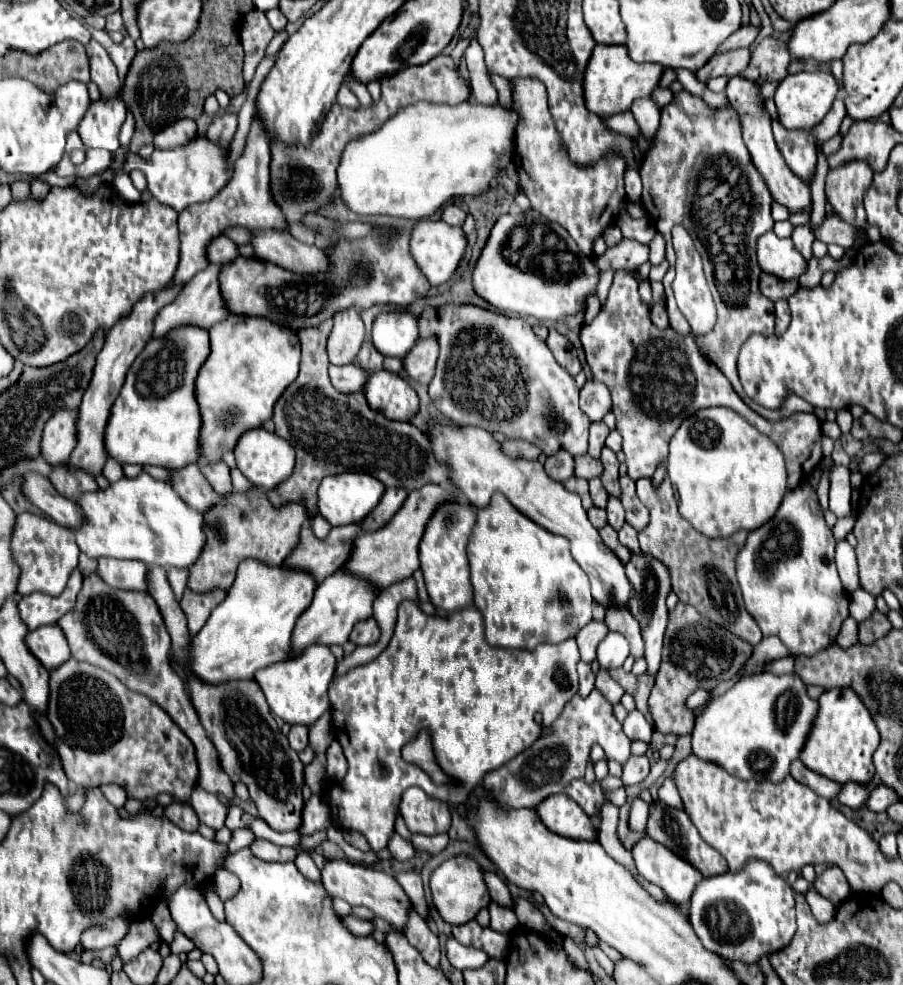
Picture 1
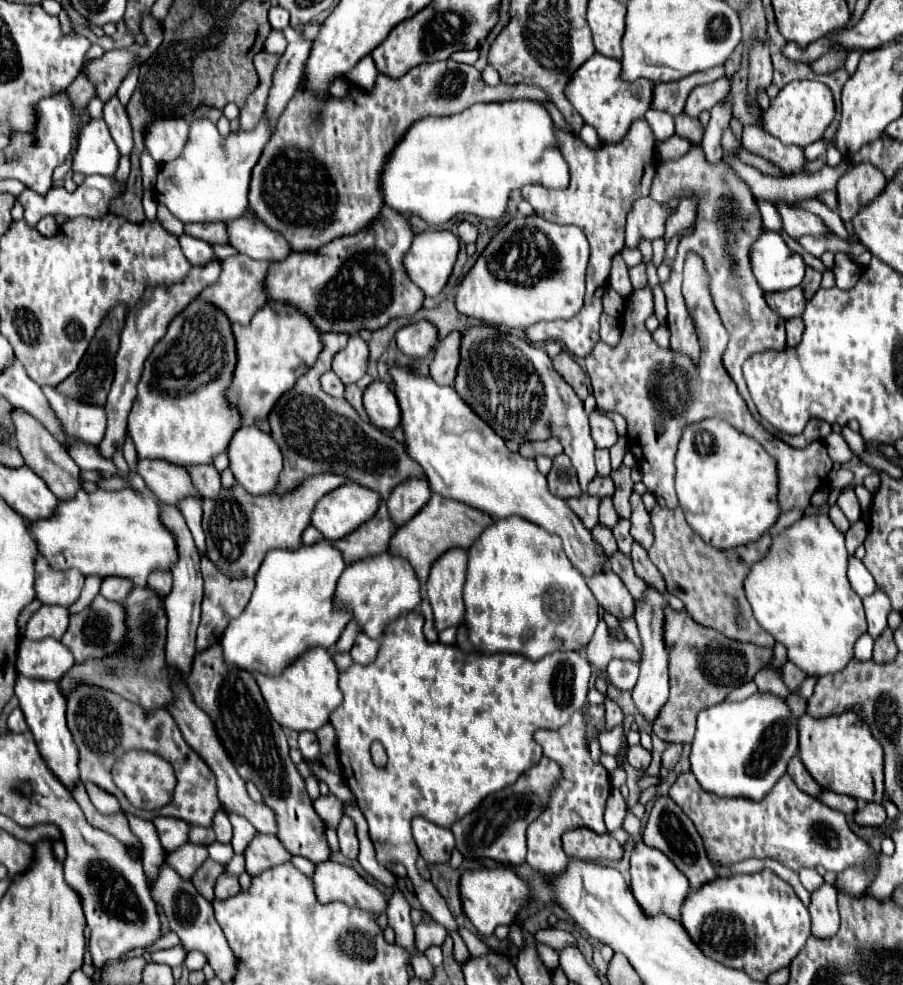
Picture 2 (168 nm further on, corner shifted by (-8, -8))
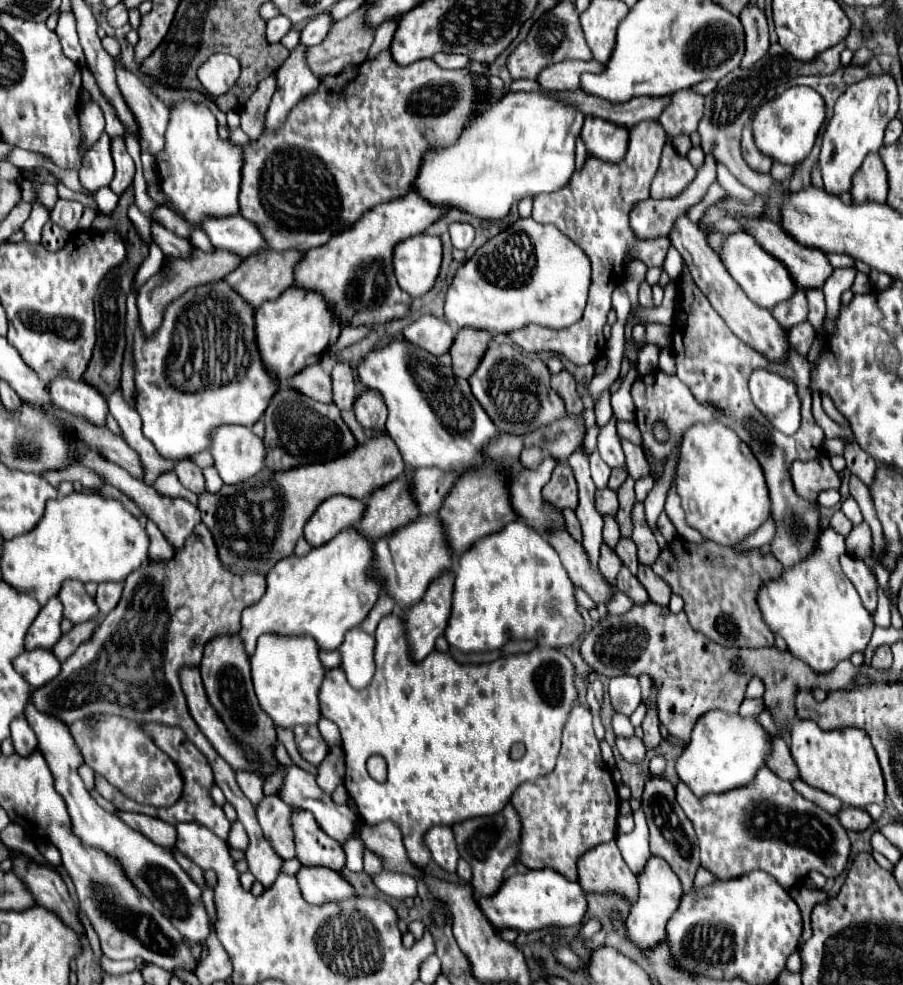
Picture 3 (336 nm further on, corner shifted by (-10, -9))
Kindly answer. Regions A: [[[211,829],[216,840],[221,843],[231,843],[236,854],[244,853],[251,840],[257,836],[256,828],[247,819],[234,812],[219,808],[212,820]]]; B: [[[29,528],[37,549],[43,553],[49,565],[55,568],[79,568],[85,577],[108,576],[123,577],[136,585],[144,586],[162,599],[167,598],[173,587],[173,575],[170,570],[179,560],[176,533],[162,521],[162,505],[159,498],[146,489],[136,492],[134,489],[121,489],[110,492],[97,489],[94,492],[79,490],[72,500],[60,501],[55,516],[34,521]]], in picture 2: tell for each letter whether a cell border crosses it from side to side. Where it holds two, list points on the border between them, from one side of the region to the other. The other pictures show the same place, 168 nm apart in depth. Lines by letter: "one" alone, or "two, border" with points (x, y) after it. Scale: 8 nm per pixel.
A: two, border (226, 811), (225, 813), (228, 816), (232, 831), (230, 841)
B: two, border (169, 571), (153, 570), (146, 577), (146, 584)

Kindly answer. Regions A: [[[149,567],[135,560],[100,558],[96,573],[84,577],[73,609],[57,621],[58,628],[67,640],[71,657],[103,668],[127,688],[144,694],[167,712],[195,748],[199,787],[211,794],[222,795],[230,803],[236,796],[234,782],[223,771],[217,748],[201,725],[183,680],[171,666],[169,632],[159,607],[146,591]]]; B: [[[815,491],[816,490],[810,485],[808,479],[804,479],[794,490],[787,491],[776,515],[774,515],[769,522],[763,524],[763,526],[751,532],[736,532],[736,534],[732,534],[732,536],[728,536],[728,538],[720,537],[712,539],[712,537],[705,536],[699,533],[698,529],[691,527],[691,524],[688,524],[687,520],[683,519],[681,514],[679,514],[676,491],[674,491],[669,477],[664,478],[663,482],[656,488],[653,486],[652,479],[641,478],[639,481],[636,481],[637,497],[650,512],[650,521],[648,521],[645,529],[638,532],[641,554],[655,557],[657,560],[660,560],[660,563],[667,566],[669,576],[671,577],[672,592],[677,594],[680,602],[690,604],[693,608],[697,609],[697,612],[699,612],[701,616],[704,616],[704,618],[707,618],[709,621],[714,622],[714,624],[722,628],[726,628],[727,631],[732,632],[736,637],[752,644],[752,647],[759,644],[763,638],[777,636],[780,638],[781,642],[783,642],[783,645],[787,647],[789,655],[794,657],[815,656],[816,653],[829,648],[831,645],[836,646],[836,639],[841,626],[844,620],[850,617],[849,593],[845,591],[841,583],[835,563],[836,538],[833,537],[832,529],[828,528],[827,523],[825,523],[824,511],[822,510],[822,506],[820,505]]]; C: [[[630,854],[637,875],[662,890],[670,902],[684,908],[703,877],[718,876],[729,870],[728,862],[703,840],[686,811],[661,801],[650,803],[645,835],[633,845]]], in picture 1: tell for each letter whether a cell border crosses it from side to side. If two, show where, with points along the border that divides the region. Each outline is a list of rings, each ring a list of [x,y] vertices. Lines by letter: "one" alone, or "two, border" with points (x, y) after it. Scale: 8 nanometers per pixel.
A: two, border (96, 573), (109, 586), (145, 591)
B: two, border (750, 532), (744, 544), (736, 553), (735, 577), (746, 611), (752, 617), (764, 637)
C: two, border (645, 834), (688, 861), (704, 876)

